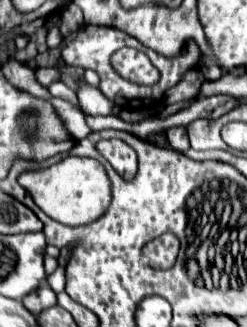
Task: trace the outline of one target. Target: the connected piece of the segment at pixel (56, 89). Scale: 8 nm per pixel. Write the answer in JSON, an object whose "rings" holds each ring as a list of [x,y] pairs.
{"rings":[[[62,81],[52,83],[52,85],[48,87],[48,91],[50,91],[50,95],[52,95],[52,97],[62,97],[62,99],[68,99],[68,101],[72,101],[72,103],[76,103],[76,105],[78,105],[78,101],[76,101],[76,93],[74,93],[72,89],[68,89]]]}

